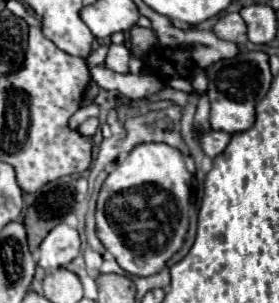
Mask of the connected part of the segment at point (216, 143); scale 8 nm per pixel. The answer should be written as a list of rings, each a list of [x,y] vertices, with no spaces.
[[[209,131],[209,133],[205,133],[199,139],[199,143],[201,143],[201,149],[205,151],[205,155],[209,155],[211,159],[215,159],[217,155],[223,153],[223,149],[229,143],[229,139],[231,137],[227,133],[223,133],[223,131]]]

